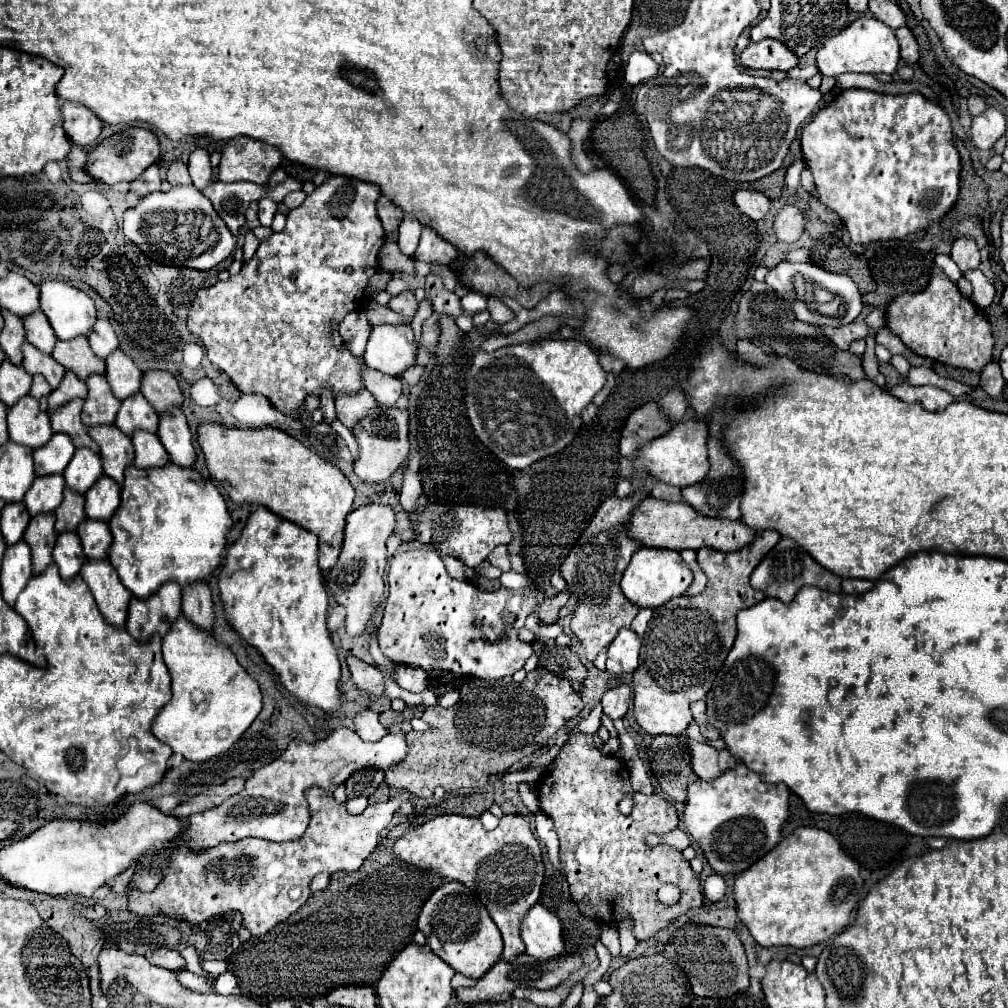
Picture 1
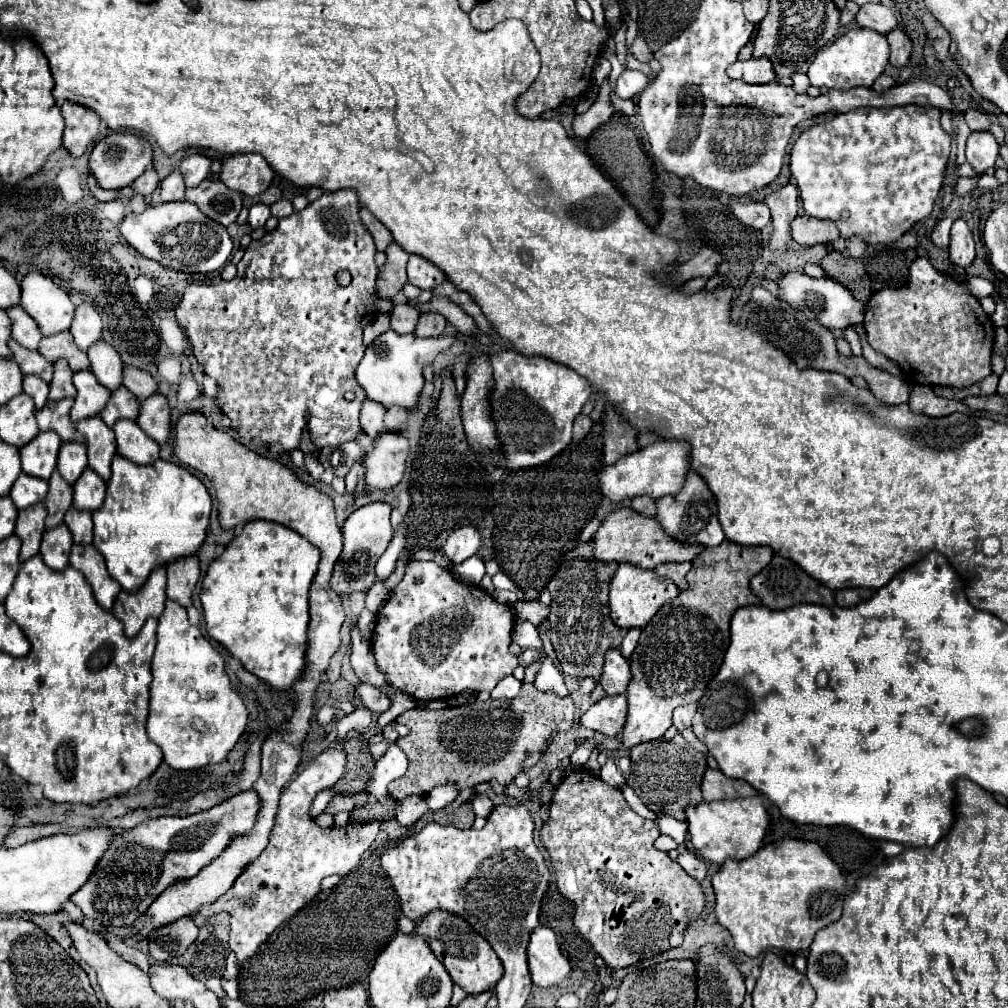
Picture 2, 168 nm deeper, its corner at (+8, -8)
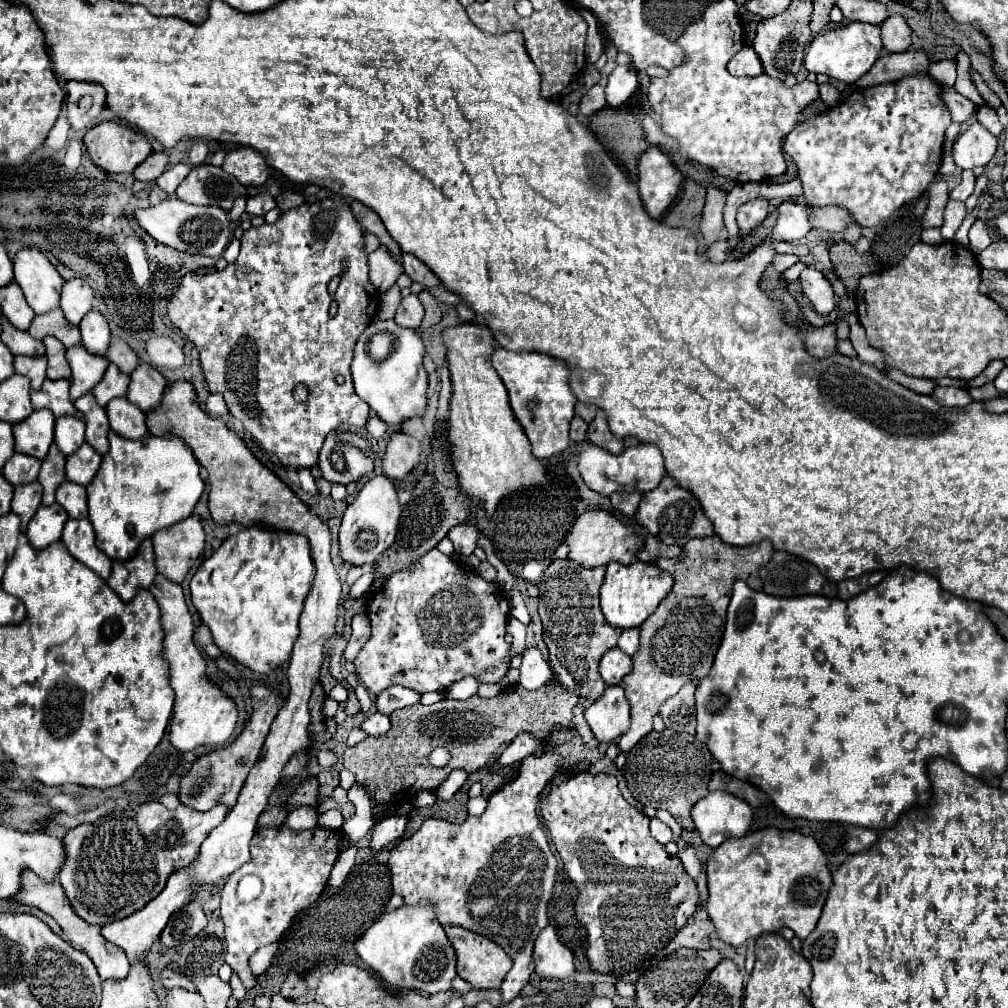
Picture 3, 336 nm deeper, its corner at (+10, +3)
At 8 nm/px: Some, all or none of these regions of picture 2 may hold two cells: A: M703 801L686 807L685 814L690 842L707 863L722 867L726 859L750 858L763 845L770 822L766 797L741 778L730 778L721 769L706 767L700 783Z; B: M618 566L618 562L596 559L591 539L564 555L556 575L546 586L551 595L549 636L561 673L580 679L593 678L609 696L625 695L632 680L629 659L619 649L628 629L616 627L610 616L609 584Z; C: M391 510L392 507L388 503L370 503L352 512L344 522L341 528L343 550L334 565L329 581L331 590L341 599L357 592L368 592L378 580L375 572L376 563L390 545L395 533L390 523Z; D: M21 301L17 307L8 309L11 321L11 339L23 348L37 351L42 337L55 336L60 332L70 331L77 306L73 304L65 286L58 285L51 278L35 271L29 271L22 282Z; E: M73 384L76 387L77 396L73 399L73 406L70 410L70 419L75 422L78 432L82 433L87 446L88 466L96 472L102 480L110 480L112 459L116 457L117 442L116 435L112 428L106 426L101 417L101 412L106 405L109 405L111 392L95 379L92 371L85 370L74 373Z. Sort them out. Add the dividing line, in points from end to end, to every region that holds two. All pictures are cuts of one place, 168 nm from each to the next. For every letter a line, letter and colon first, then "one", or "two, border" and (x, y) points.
A: two, border (756, 793), (735, 798), (703, 801)
B: two, border (618, 648), (610, 647), (603, 654), (599, 680)
C: one
D: two, border (18, 305), (30, 316), (43, 336)
E: two, border (100, 416), (95, 415), (75, 423)

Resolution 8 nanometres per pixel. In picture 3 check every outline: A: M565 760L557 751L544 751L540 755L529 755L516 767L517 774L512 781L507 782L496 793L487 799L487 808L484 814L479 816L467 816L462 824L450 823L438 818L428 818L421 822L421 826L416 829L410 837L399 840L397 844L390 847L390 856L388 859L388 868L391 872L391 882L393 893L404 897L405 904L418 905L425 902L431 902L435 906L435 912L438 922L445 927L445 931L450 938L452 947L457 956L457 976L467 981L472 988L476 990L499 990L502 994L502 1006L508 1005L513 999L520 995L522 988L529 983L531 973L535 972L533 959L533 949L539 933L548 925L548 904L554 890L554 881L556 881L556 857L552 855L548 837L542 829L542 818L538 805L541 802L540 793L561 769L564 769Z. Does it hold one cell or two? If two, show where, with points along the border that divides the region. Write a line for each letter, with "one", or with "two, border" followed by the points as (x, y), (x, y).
A: two, border (445, 927), (462, 926), (486, 936), (511, 958), (512, 966), (499, 990)

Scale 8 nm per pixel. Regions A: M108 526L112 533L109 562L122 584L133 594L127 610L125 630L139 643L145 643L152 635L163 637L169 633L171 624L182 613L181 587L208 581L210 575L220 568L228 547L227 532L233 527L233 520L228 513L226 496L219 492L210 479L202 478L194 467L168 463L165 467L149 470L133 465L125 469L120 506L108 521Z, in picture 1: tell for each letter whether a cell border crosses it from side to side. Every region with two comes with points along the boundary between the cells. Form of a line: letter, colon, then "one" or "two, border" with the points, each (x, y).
A: two, border (180, 587), (171, 579), (143, 599), (133, 597)

